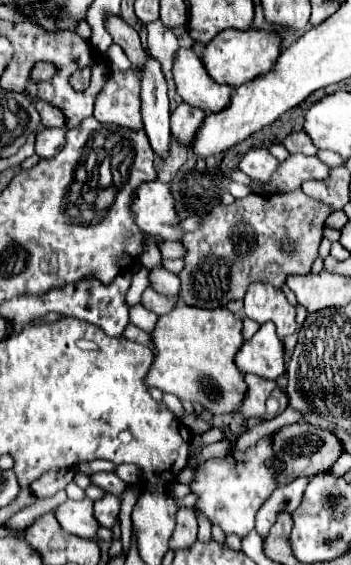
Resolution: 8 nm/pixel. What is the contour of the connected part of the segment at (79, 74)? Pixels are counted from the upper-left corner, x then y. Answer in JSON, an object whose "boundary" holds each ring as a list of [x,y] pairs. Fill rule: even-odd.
{"boundary":[[[79,68],[70,78],[70,84],[76,91],[85,91],[89,87],[91,78],[91,68]]]}

